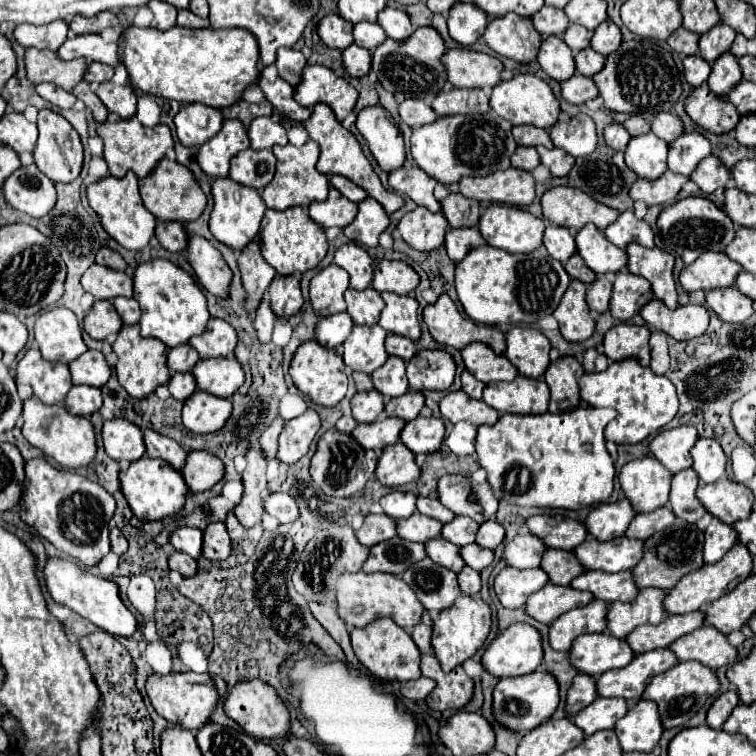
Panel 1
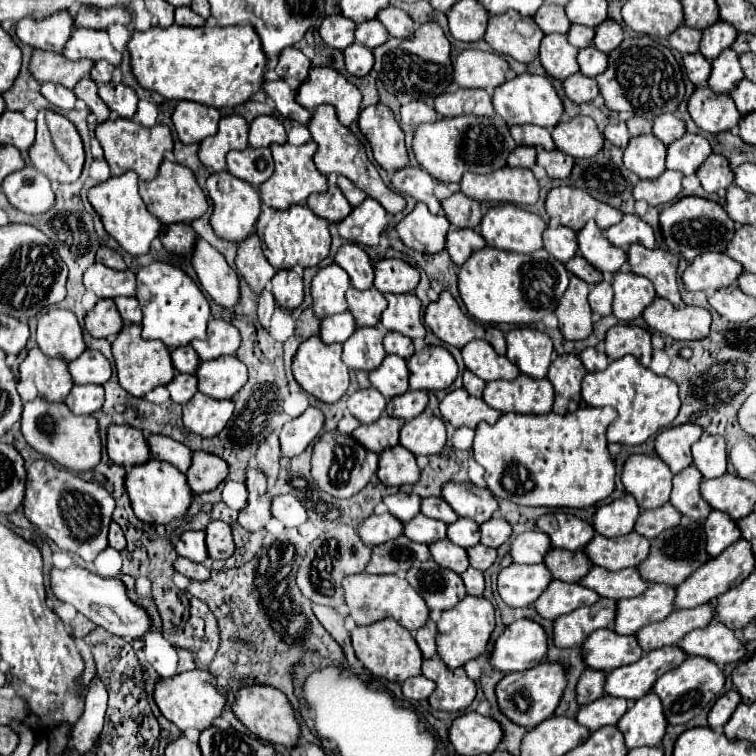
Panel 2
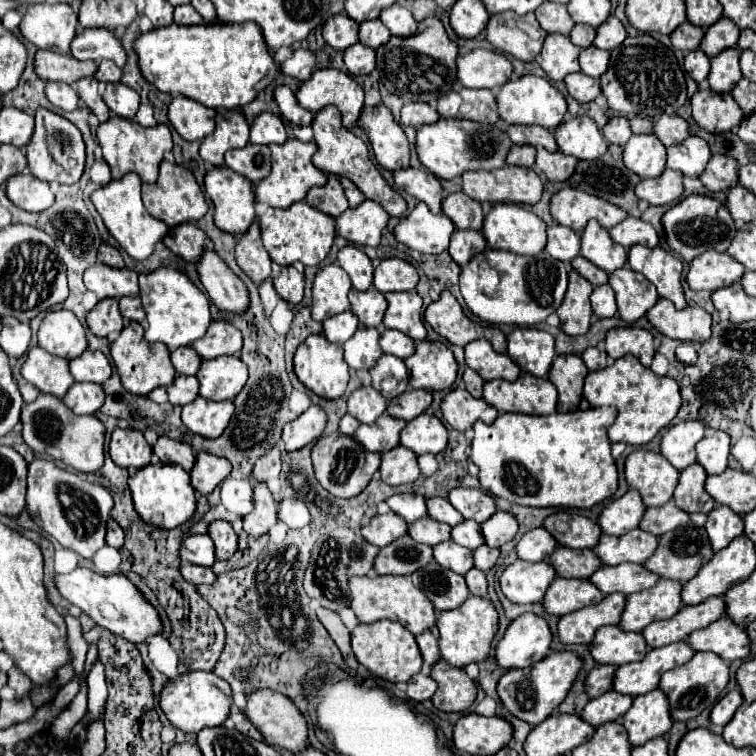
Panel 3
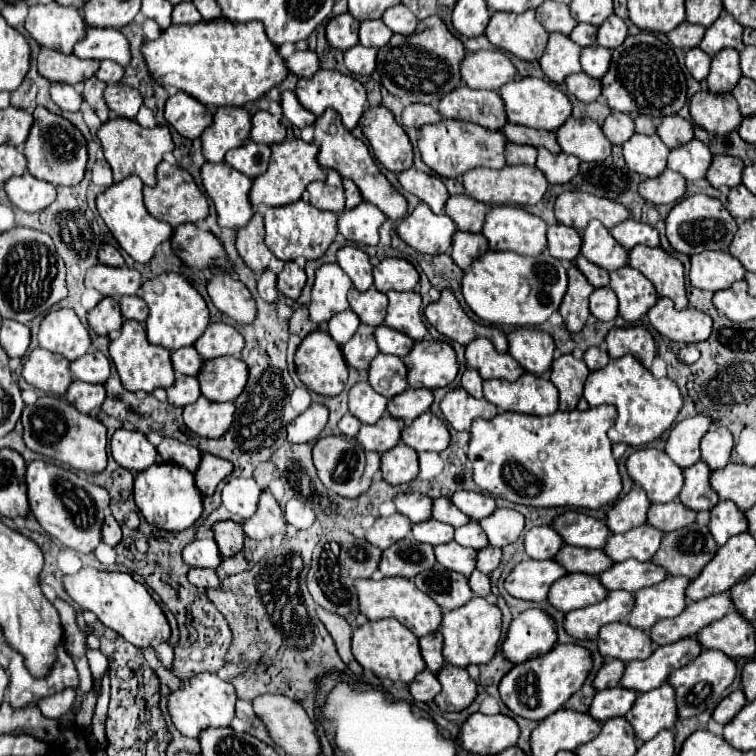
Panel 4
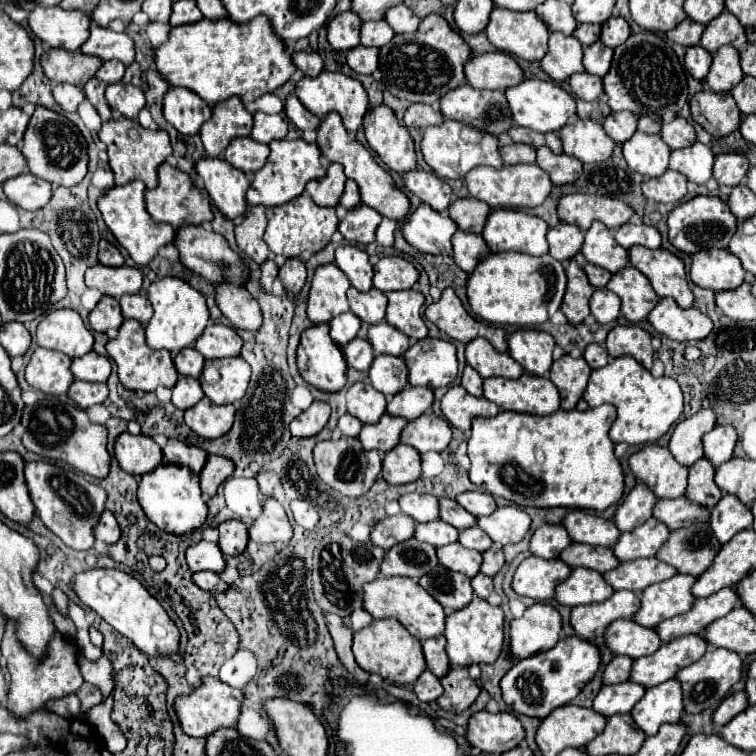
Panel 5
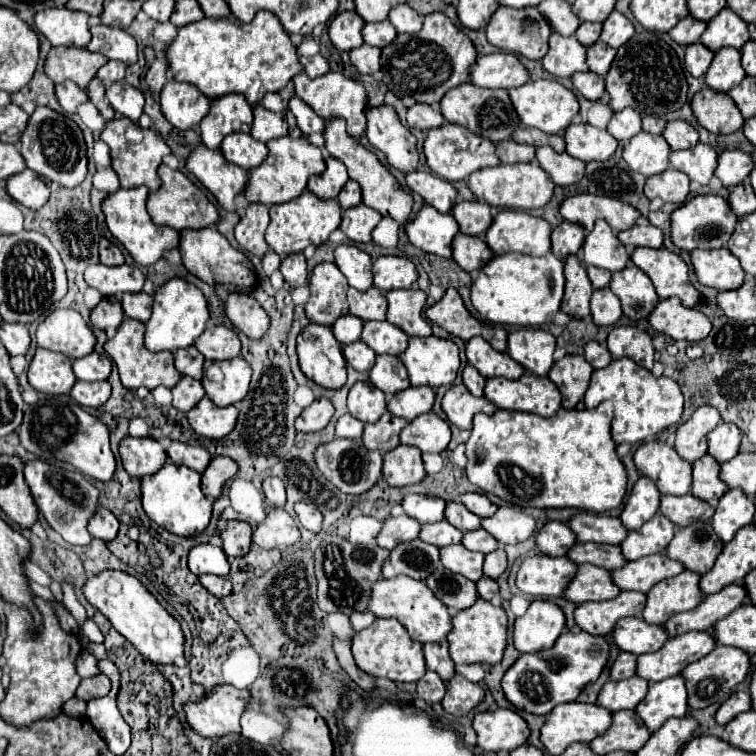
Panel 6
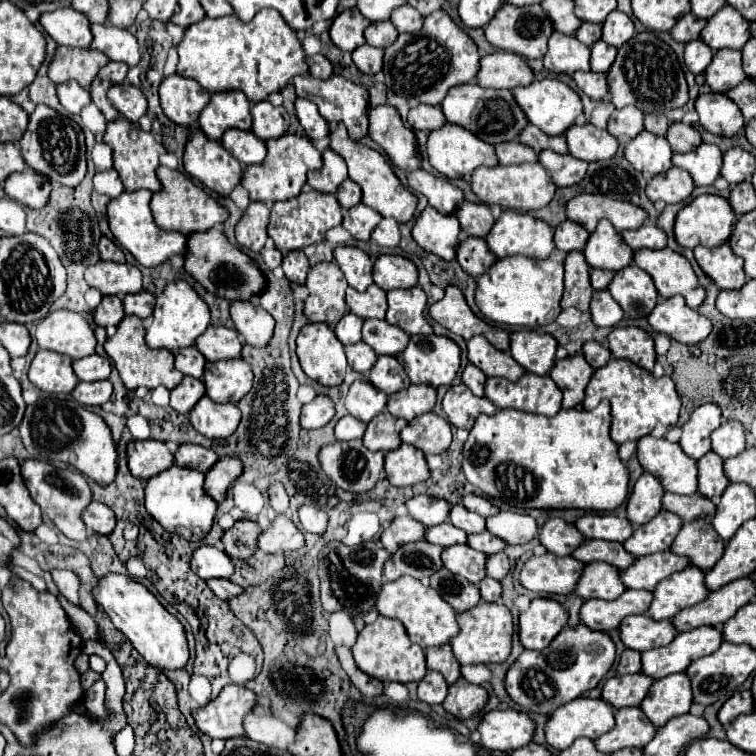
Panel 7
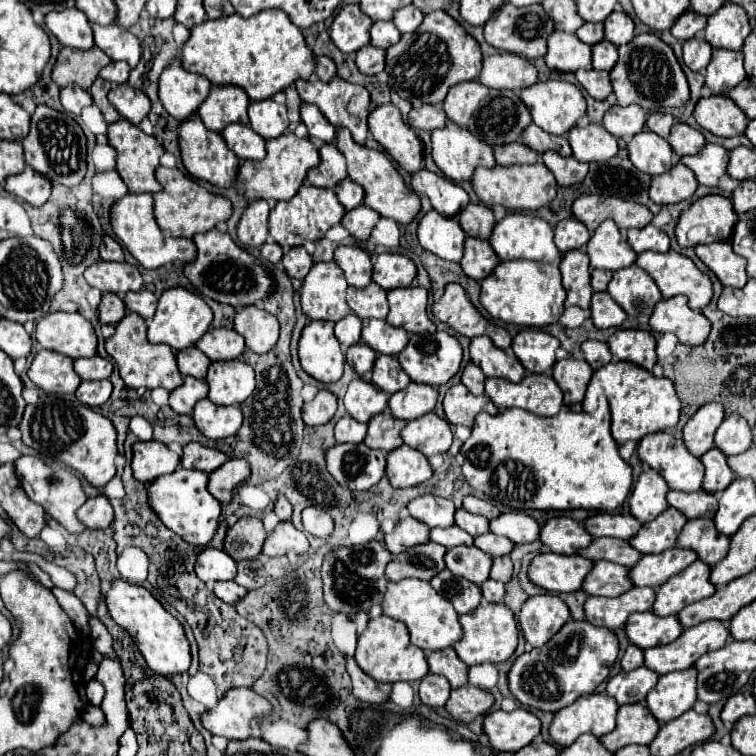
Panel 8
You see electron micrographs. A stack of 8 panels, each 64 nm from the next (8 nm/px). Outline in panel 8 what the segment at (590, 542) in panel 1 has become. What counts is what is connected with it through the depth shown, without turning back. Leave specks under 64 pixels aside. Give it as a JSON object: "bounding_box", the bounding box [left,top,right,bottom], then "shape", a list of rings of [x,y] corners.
{"bounding_box":[630,508,686,554],"shape":[[[666,508],[652,522],[642,524],[640,532],[630,538],[630,546],[640,554],[656,554],[676,546],[676,538],[686,524],[686,518],[676,508]]]}

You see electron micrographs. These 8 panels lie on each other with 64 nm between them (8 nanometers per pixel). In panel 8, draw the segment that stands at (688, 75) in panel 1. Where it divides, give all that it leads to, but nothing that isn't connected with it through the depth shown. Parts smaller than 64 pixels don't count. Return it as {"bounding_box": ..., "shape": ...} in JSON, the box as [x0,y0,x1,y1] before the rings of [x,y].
{"bounding_box":[684,36,712,72],"shape":[[[696,36],[688,42],[684,42],[684,64],[690,70],[694,70],[694,72],[704,70],[710,62],[710,56],[712,56],[712,46],[704,38]]]}

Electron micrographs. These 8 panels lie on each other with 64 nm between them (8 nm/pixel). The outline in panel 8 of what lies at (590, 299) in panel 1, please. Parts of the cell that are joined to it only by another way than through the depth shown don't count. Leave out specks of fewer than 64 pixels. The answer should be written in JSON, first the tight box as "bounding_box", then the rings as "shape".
{"bounding_box":[590,292,626,328],"shape":[[[608,292],[592,294],[590,312],[592,312],[592,322],[596,328],[620,326],[626,320],[626,312],[608,296]]]}

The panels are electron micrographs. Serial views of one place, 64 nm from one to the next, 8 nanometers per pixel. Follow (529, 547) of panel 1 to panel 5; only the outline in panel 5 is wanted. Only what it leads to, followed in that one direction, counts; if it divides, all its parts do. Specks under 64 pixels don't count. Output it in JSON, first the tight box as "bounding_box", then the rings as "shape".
{"bounding_box":[530,524,570,558],"shape":[[[544,524],[532,532],[530,552],[538,558],[558,558],[558,554],[570,544],[570,536],[566,536],[562,524]]]}

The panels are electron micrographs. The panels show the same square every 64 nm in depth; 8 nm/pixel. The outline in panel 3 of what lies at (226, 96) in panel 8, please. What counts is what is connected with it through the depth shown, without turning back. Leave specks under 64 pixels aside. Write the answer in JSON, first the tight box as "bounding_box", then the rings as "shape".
{"bounding_box":[200,110,250,166],"shape":[[[238,110],[218,114],[216,130],[200,144],[200,156],[210,166],[222,166],[224,154],[232,148],[244,148],[248,144],[250,124]]]}

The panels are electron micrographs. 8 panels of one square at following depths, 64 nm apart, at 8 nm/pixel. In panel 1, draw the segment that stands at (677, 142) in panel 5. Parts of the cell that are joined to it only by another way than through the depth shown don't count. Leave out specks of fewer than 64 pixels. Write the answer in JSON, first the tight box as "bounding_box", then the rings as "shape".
{"bounding_box":[650,112,684,144],"shape":[[[660,112],[660,114],[656,114],[654,120],[650,122],[650,126],[652,126],[652,132],[654,132],[658,138],[666,140],[668,144],[674,142],[674,140],[684,132],[682,120],[680,120],[678,116],[670,114],[670,112]]]}

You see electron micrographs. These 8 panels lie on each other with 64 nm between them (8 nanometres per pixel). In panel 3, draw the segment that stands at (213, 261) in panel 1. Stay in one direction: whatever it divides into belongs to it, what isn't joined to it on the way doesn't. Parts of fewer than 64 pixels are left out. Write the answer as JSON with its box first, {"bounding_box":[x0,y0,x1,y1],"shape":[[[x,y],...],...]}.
{"bounding_box":[196,248,248,312],"shape":[[[212,248],[204,250],[196,268],[200,274],[202,286],[206,288],[210,300],[220,310],[244,312],[246,302],[248,302],[246,286]]]}

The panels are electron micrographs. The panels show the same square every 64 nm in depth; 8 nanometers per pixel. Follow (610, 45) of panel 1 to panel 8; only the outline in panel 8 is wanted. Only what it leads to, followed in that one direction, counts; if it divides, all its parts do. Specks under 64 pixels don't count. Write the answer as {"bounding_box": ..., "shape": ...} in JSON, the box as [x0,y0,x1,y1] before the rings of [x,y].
{"bounding_box":[604,10,634,46],"shape":[[[614,10],[604,20],[604,38],[614,46],[628,44],[634,38],[634,22],[622,10]]]}

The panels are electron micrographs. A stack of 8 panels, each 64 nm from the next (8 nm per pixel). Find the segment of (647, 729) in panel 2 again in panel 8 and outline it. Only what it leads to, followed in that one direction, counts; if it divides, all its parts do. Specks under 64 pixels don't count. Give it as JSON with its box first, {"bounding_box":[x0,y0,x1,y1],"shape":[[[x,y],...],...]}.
{"bounding_box":[646,668,696,722],"shape":[[[694,668],[660,676],[658,684],[646,696],[646,708],[658,722],[670,722],[684,714],[696,702]]]}

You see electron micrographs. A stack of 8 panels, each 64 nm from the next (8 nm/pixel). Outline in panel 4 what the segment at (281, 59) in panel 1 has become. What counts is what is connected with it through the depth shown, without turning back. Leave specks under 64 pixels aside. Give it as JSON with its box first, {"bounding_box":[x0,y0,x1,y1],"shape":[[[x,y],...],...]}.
{"bounding_box":[286,50,320,78],"shape":[[[304,50],[304,52],[296,52],[294,56],[290,56],[286,60],[286,68],[300,78],[312,78],[318,72],[320,64],[318,64],[316,52]]]}

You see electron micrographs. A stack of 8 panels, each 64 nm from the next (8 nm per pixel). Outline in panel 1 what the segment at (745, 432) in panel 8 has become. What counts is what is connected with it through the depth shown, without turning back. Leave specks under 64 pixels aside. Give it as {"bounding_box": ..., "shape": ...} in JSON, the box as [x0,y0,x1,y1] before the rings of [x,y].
{"bounding_box":[692,438,726,484],"shape":[[[698,438],[692,448],[692,470],[698,474],[700,482],[712,484],[724,476],[726,470],[726,454],[718,440],[714,438]]]}

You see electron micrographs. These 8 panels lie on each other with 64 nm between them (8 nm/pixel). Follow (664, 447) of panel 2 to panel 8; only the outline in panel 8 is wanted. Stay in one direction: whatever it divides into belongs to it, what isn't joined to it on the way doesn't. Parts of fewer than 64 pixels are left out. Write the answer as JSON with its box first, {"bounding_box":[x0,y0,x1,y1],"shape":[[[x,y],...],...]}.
{"bounding_box":[682,402,724,456],"shape":[[[718,402],[704,404],[682,428],[682,440],[690,454],[702,456],[714,446],[714,432],[724,420],[724,408]]]}

